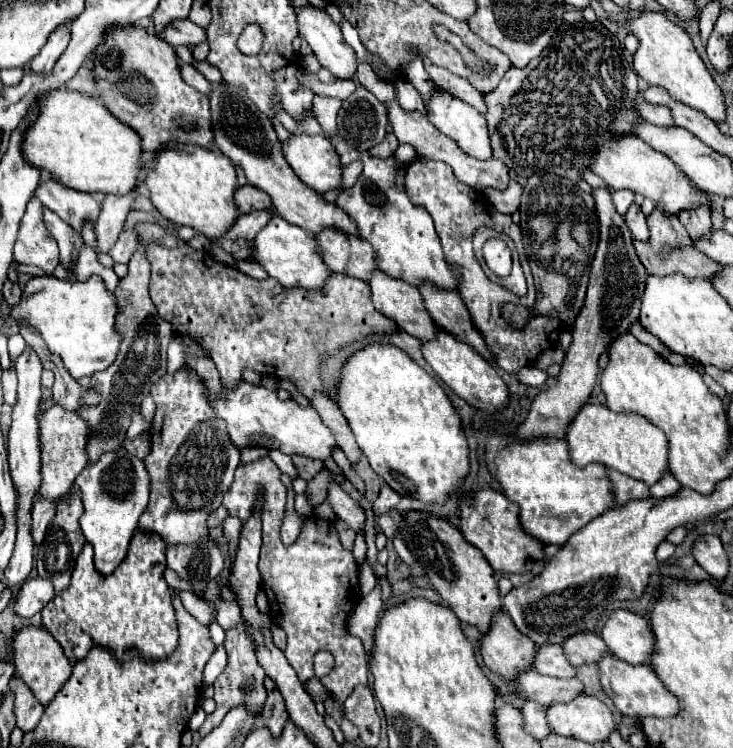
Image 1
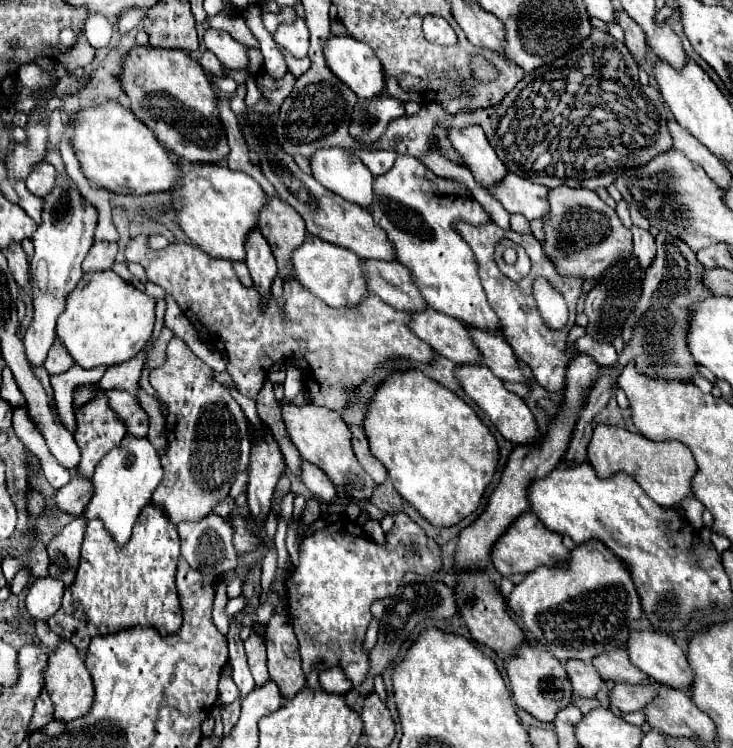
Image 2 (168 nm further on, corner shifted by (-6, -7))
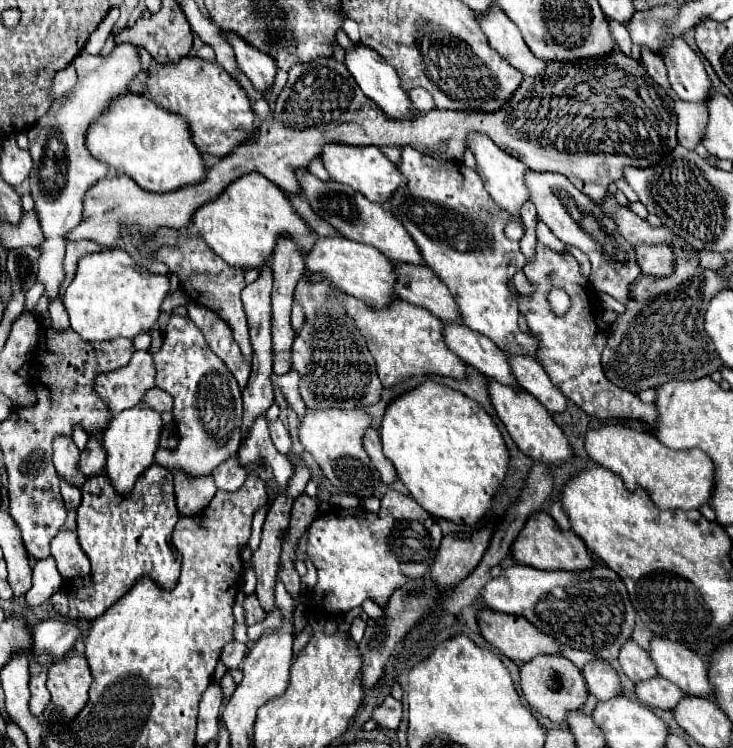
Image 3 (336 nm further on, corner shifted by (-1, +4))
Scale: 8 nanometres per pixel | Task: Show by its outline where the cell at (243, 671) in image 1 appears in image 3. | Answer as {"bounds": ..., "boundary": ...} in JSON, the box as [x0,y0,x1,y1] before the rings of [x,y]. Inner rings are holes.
{"bounds":[243,594,267,626],"boundary":[[[247,594],[245,596],[245,602],[243,602],[243,608],[245,608],[245,624],[249,626],[249,624],[257,624],[259,620],[265,620],[265,616],[267,616],[267,612],[261,608],[261,604],[259,604],[259,600],[257,600],[257,596],[255,594]]]}

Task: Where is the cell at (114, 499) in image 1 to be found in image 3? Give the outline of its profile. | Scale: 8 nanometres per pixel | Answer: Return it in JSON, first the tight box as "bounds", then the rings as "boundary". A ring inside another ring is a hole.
{"bounds":[103,402,163,494],"boundary":[[[143,402],[137,404],[135,408],[119,412],[119,416],[115,416],[115,420],[111,420],[109,428],[103,434],[103,446],[107,450],[105,470],[119,494],[127,494],[133,488],[139,474],[153,464],[153,458],[155,458],[155,452],[159,446],[159,438],[161,438],[161,428],[163,428],[161,414],[155,412],[153,408],[147,408],[147,404],[143,404]]]}

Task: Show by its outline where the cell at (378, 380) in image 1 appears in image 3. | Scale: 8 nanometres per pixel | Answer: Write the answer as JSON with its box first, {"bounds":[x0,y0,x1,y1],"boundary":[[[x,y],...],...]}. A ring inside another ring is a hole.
{"bounds":[381,382,509,526],"boundary":[[[425,382],[387,406],[381,438],[401,482],[429,514],[473,526],[491,512],[493,496],[509,470],[509,450],[479,402],[437,382]]]}

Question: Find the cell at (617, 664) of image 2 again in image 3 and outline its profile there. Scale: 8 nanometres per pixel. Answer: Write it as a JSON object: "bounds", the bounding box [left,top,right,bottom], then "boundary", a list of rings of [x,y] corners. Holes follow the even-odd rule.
{"bounds":[619,640,657,682],"boundary":[[[627,640],[623,644],[623,648],[619,652],[619,664],[633,682],[641,682],[641,680],[649,680],[649,678],[657,676],[657,668],[655,668],[651,656],[647,654],[647,650],[643,650],[633,640]]]}

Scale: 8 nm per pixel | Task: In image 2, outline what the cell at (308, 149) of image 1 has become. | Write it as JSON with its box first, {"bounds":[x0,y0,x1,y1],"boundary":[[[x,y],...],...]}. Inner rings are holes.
{"bounds":[310,149,372,207],"boundary":[[[318,149],[310,157],[310,171],[320,185],[350,203],[360,207],[372,203],[372,173],[348,149]]]}

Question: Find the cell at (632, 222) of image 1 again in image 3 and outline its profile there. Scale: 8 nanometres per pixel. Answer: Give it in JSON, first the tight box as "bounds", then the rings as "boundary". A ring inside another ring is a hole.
{"bounds":[637,246,675,276],"boundary":[[[637,246],[637,260],[643,270],[643,274],[651,276],[669,276],[671,270],[675,270],[675,256],[669,246]]]}

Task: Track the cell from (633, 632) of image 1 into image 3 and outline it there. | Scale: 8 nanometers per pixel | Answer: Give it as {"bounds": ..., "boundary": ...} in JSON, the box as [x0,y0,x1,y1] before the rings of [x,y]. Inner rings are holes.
{"bounds":[649,638,713,696],"boundary":[[[653,638],[649,656],[659,670],[659,676],[671,680],[689,696],[713,696],[709,666],[685,644],[667,638]]]}

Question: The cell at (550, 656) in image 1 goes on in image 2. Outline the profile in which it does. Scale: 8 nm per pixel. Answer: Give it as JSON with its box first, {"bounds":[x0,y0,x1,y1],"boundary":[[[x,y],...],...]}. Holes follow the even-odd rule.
{"bounds":[564,659,602,697],"boundary":[[[570,659],[570,661],[566,661],[564,667],[568,673],[568,681],[572,683],[572,689],[576,695],[594,697],[600,691],[602,681],[600,681],[596,669],[592,667],[592,663]]]}

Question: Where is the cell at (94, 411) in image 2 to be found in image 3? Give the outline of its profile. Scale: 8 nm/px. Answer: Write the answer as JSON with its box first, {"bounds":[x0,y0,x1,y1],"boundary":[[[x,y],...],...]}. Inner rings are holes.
{"bounds":[97,352,155,416],"boundary":[[[135,352],[131,362],[97,378],[97,394],[107,402],[111,416],[141,402],[143,392],[155,386],[155,362],[149,352]]]}

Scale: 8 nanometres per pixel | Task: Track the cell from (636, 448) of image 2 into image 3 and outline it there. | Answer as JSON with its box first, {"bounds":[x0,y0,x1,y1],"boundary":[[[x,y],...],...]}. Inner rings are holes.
{"bounds":[585,426,715,510],"boundary":[[[603,426],[591,430],[587,434],[585,448],[597,464],[619,474],[625,480],[627,488],[643,488],[657,508],[699,510],[713,498],[715,464],[703,450],[675,452],[663,446],[649,432],[637,432],[625,426]]]}

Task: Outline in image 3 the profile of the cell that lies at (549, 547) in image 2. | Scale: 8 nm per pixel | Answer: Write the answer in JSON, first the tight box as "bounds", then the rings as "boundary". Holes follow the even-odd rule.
{"bounds":[511,512,593,572],"boundary":[[[547,512],[533,514],[525,522],[523,534],[519,534],[515,538],[511,554],[513,554],[515,562],[525,564],[525,566],[535,566],[539,570],[573,570],[573,572],[581,572],[581,570],[587,570],[587,568],[593,566],[593,556],[589,556],[587,546],[583,544],[583,540],[573,530],[561,530],[557,526],[557,522]]]}

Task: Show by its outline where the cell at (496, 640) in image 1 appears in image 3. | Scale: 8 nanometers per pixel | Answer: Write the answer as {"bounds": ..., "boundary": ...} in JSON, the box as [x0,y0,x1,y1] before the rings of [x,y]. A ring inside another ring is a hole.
{"bounds":[521,656,587,724],"boundary":[[[537,656],[521,666],[521,690],[525,700],[555,724],[565,724],[567,712],[581,710],[587,702],[587,684],[581,670],[565,656]]]}

